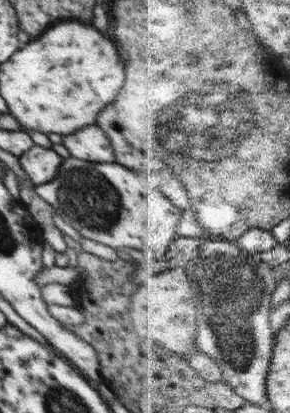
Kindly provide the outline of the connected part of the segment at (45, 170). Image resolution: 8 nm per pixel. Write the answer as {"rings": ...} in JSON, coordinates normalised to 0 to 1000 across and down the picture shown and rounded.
{"rings":[[[134,351],[86,366],[62,385],[93,429],[121,450],[183,438],[190,424],[197,424],[197,409],[221,387],[190,366],[148,361]]]}

